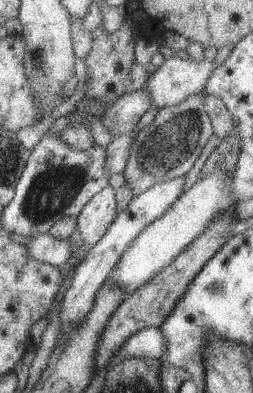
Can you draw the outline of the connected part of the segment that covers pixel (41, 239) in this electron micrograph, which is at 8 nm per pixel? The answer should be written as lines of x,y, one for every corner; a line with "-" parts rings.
48,233
33,236
26,245
29,256
39,262
63,268
73,256
71,240
59,240

